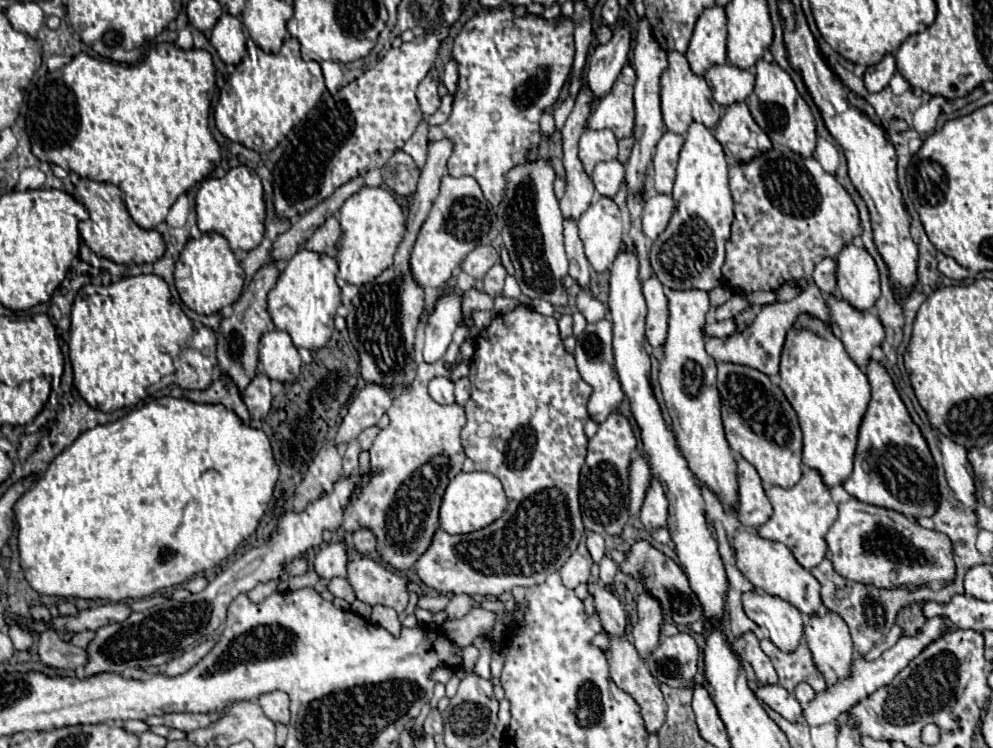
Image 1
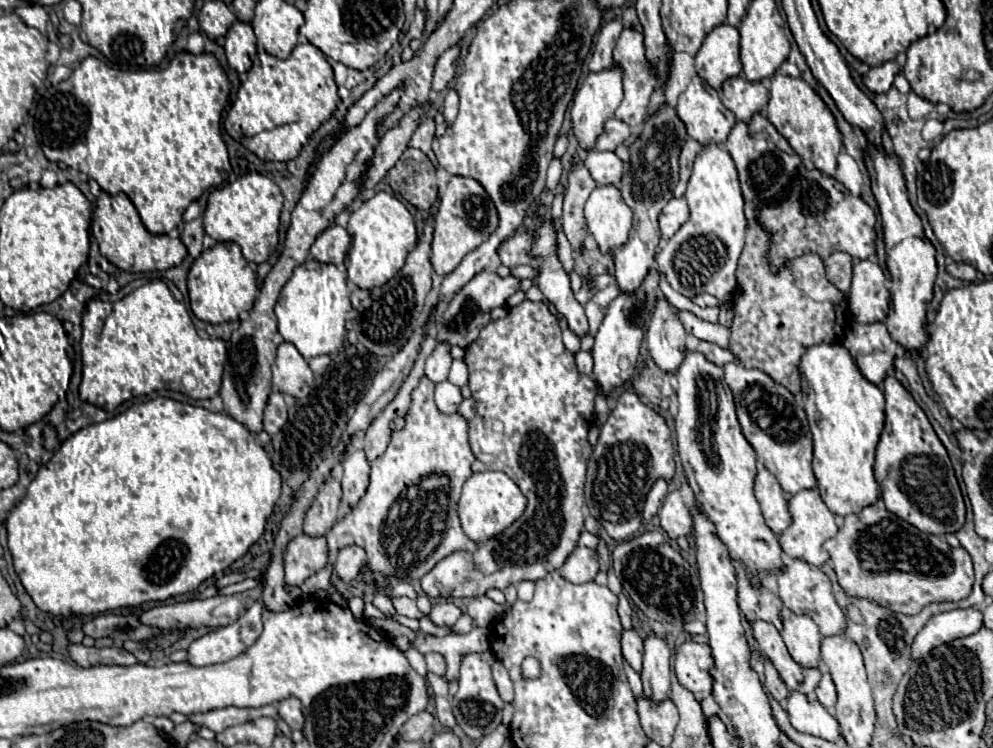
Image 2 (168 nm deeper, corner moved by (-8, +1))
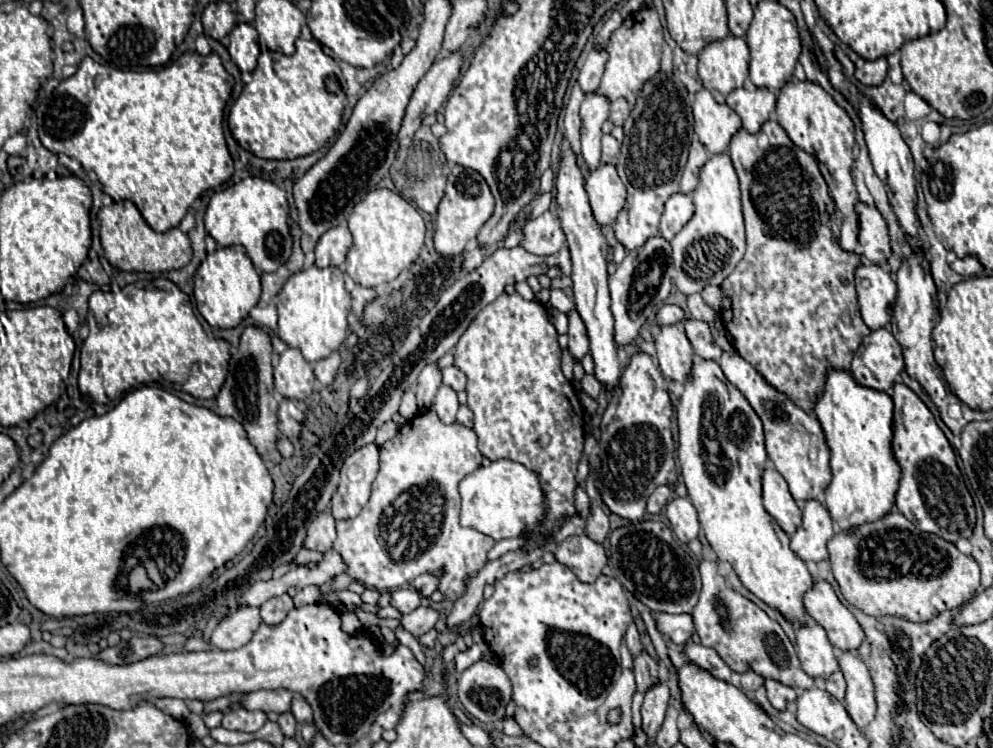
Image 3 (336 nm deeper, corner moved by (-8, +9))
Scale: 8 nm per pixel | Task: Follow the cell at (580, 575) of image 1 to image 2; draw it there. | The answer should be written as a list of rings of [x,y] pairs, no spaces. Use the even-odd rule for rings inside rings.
[[[576,546],[558,572],[574,584],[592,582],[598,574],[598,556],[594,550],[588,550],[586,546]]]

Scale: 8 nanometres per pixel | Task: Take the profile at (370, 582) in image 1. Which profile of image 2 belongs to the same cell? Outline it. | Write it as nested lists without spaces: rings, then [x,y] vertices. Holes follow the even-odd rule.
[[[394,598],[392,604],[394,604],[394,608],[396,608],[398,614],[404,614],[404,616],[416,618],[416,620],[424,618],[424,614],[416,606],[416,600],[412,600],[412,598]]]

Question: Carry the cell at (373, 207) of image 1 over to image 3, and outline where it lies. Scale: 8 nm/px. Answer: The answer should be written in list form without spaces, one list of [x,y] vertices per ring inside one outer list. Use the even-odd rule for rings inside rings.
[[[388,188],[368,192],[366,198],[354,206],[352,216],[348,218],[348,228],[354,236],[354,244],[346,254],[346,274],[354,282],[370,288],[390,282],[402,270],[408,270],[424,246],[426,228],[422,216],[400,194]]]

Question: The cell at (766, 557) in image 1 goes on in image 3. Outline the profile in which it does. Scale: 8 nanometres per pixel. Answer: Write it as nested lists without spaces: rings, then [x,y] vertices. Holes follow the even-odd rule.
[[[814,578],[812,588],[804,594],[804,610],[810,618],[814,618],[826,632],[828,632],[828,640],[838,648],[838,650],[856,650],[864,638],[864,632],[860,628],[860,624],[856,622],[856,618],[852,616],[852,612],[838,600],[836,590],[832,588],[832,584],[824,578]]]

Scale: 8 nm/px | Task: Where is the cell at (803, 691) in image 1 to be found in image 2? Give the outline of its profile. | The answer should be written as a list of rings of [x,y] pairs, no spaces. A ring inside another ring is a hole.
[[[824,672],[824,674],[822,674],[822,680],[820,680],[818,688],[816,688],[816,696],[818,696],[818,700],[820,700],[830,712],[834,710],[834,706],[836,706],[836,686],[834,686],[834,682],[832,682],[832,678],[830,678],[830,672]]]

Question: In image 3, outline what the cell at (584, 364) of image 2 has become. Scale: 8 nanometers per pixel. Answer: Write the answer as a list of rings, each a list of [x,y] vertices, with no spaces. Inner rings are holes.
[[[586,374],[582,378],[582,390],[588,392],[592,398],[598,398],[598,392],[600,392],[600,380],[594,376],[594,374]]]

